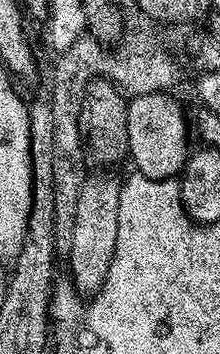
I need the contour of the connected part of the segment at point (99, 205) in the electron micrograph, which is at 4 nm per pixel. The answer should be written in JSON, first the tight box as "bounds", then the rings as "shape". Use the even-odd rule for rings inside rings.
{"bounds":[67,173,122,297],"shape":[[[113,173],[90,174],[79,194],[79,203],[75,210],[75,221],[71,233],[67,238],[69,244],[69,271],[73,274],[72,286],[82,296],[89,297],[101,290],[105,283],[105,277],[109,272],[109,266],[115,253],[115,241],[119,241],[119,193],[122,180],[116,179]]]}

